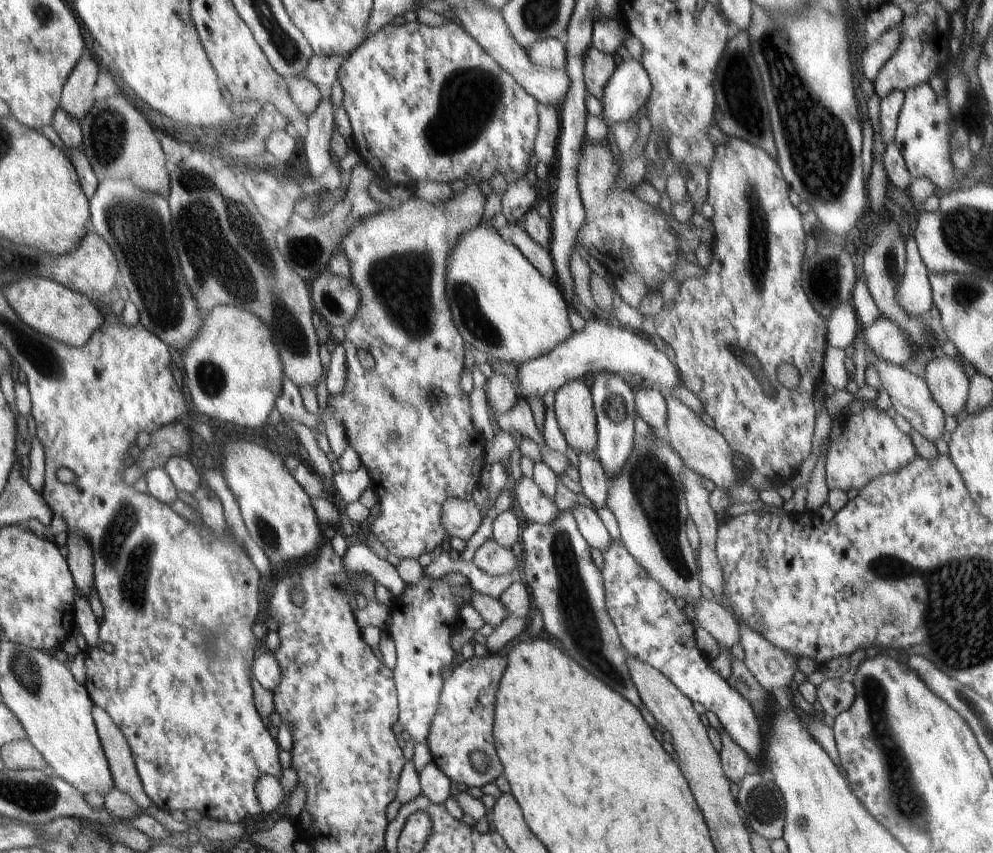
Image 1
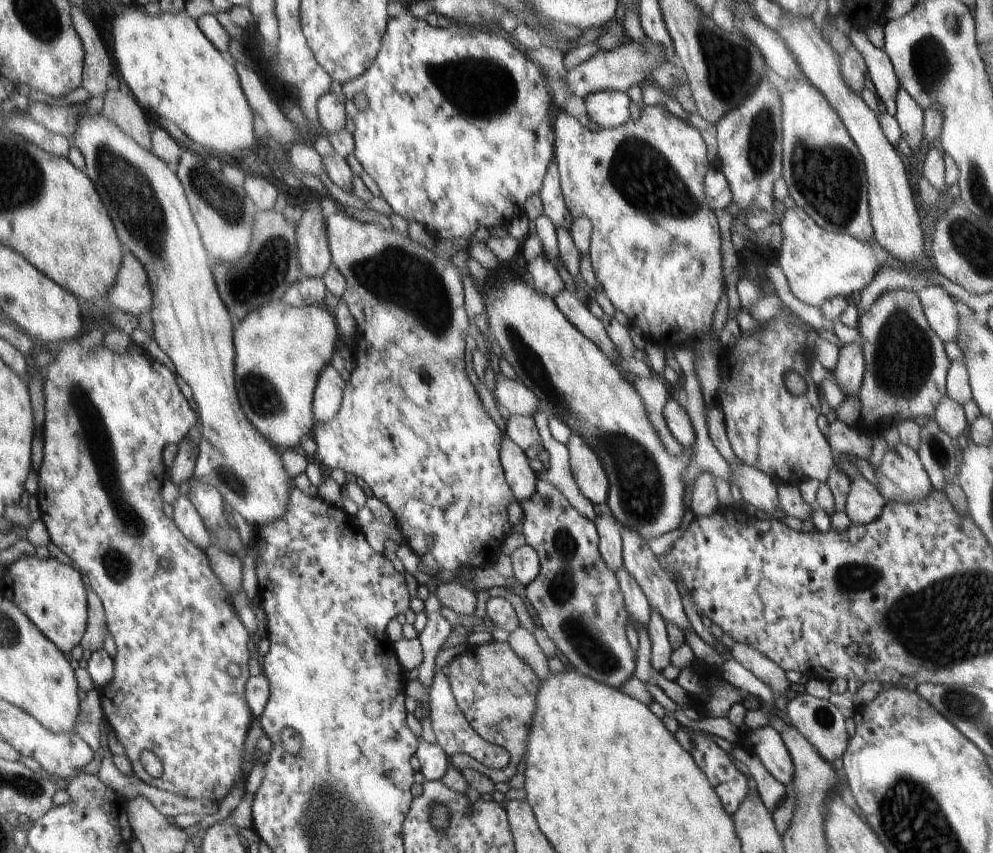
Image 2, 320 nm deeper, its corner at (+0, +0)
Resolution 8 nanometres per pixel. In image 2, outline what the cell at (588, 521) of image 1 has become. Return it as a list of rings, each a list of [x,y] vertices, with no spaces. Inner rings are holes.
[[[624,566],[615,575],[619,582],[630,620],[634,620],[634,624],[640,624],[641,627],[646,628],[651,617],[651,606],[646,595]]]

